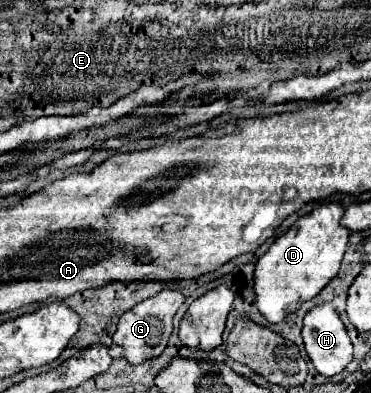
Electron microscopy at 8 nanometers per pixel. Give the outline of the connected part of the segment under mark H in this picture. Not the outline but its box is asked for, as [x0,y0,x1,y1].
[303,303,353,377]

